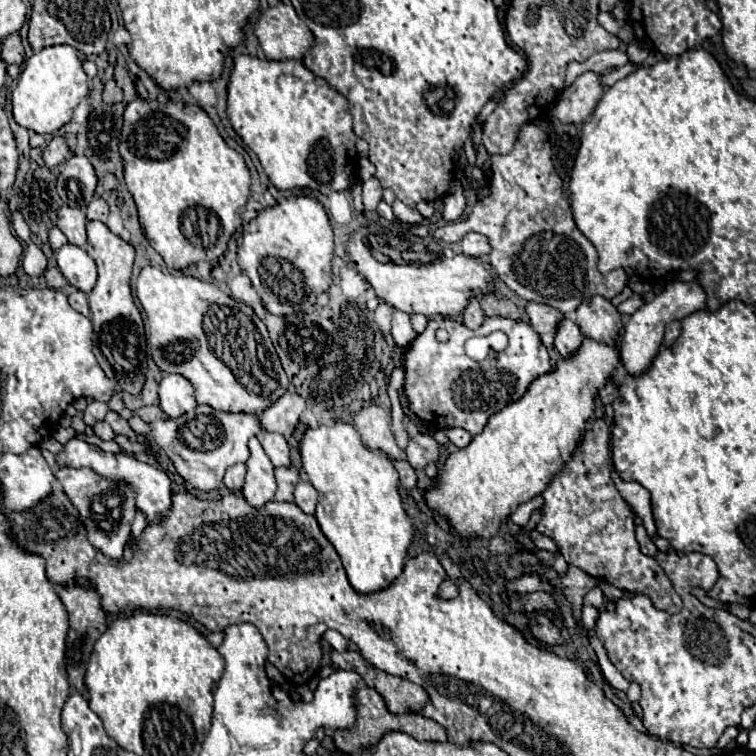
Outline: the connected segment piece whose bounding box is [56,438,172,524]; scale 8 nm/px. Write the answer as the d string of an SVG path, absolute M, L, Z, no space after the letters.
M72 438L68 440L68 444L64 446L64 450L56 456L56 464L58 466L88 466L90 470L94 470L98 476L106 478L106 480L114 480L114 482L124 482L126 486L132 488L132 492L136 494L136 510L142 512L146 516L148 524L158 524L162 522L170 508L172 508L172 480L168 478L168 474L164 470L160 470L154 464L146 464L136 460L134 456L128 456L124 452L120 454L112 454L112 452L104 452L84 440Z

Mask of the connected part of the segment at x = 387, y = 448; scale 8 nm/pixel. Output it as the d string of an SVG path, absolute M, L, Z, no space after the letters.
M376 404L364 406L354 416L354 428L362 436L362 444L368 450L384 452L390 460L406 460L406 454L402 448L398 448L392 430L390 430L390 414L384 412Z

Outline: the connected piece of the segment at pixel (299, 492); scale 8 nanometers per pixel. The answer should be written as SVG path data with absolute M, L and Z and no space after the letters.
M298 482L296 490L294 490L294 496L296 496L296 504L306 512L306 514L314 514L316 510L316 502L318 502L318 492L316 488L310 484L310 482Z

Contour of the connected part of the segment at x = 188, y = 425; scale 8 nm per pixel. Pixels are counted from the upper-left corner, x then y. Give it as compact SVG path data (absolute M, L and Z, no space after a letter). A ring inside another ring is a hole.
M198 406L194 418L180 416L180 418L160 418L156 422L144 422L140 416L132 416L128 420L130 428L138 434L150 436L160 450L172 460L176 472L184 478L186 484L194 486L200 492L210 492L222 486L224 472L238 462L246 462L250 452L246 450L246 442L250 436L256 436L260 432L258 416L254 414L226 414L226 412L214 412L210 406ZM216 420L224 426L224 438L222 432L216 428ZM176 452L180 458L176 458Z

